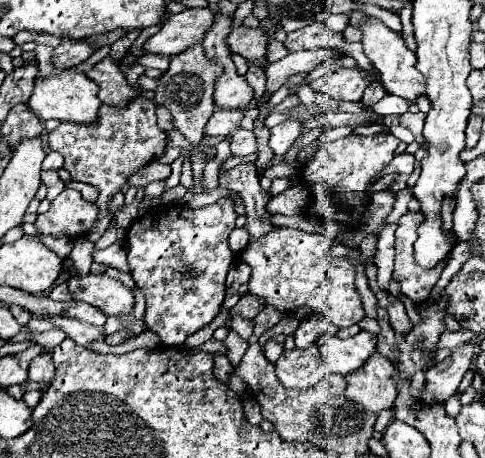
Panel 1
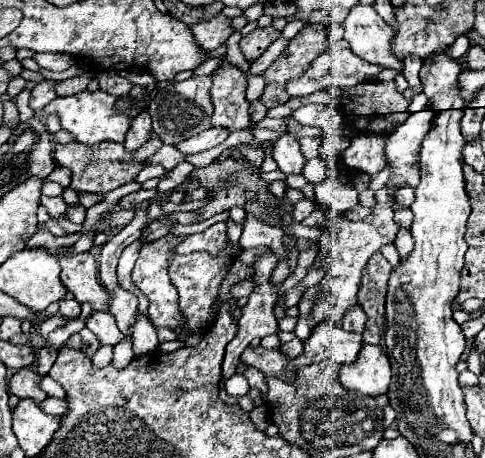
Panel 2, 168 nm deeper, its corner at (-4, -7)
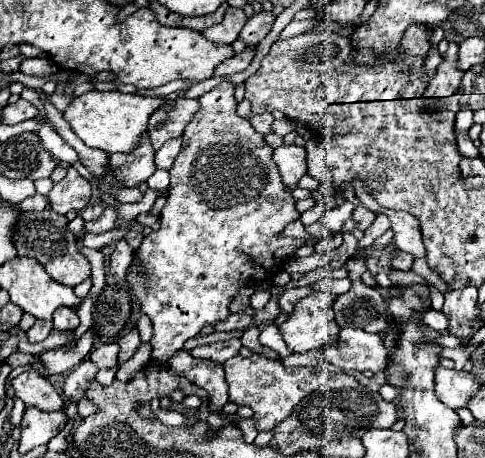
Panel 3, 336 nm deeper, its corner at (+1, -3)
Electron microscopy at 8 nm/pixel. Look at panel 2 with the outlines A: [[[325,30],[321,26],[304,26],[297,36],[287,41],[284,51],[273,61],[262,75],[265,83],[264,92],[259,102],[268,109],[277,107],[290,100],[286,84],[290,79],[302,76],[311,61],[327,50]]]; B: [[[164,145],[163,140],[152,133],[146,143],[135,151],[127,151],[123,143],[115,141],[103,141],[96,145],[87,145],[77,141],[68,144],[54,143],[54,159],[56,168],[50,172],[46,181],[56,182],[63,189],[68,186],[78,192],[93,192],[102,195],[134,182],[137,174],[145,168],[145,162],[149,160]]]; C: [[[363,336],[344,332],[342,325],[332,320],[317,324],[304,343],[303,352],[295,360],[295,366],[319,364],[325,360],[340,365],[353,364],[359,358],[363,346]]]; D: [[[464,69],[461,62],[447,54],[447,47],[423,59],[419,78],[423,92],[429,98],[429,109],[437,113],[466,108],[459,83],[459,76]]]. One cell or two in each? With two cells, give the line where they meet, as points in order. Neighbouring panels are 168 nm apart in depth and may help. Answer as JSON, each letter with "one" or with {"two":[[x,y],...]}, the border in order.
{"A":"one","B":{"two":[[56,166],[64,166],[71,172],[70,186]]},"C":"one","D":"one"}

